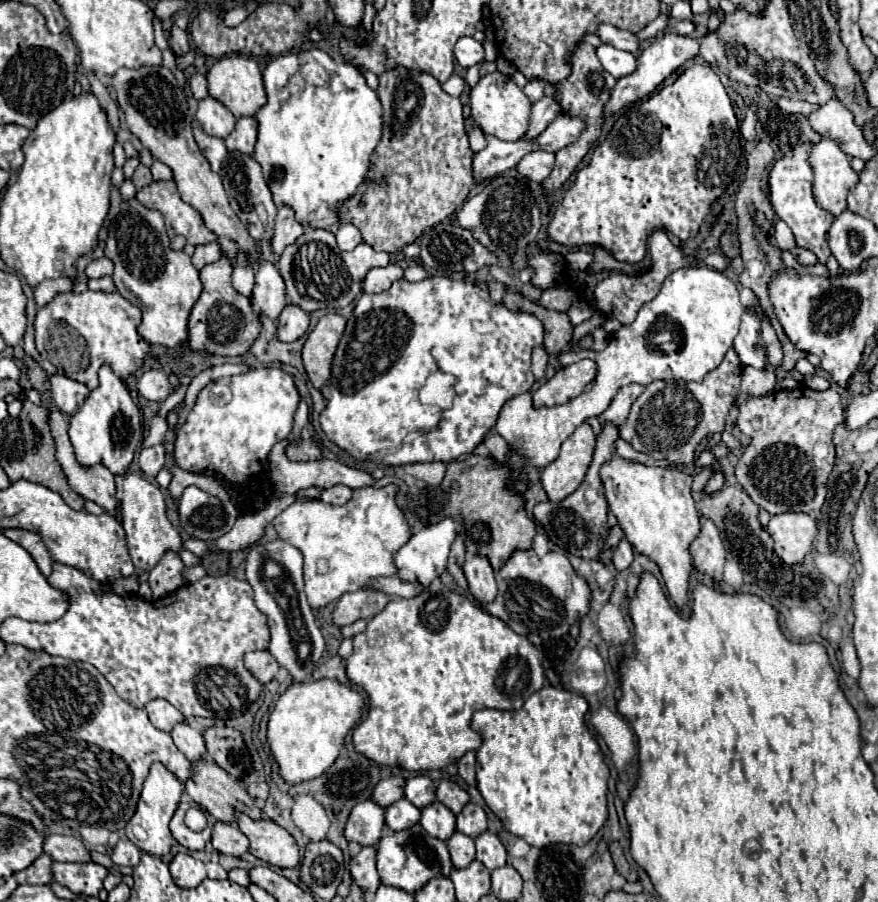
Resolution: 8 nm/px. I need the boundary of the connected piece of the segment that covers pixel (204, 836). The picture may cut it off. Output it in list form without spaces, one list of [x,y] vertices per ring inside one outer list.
[[[181,800],[179,802],[179,808],[177,808],[177,812],[175,812],[173,820],[171,820],[171,834],[187,850],[205,850],[205,844],[211,840],[211,832],[213,832],[215,820],[211,820],[211,816],[207,816],[205,830],[193,832],[185,824],[185,814],[187,814],[189,808],[197,808],[197,804],[193,800]]]

